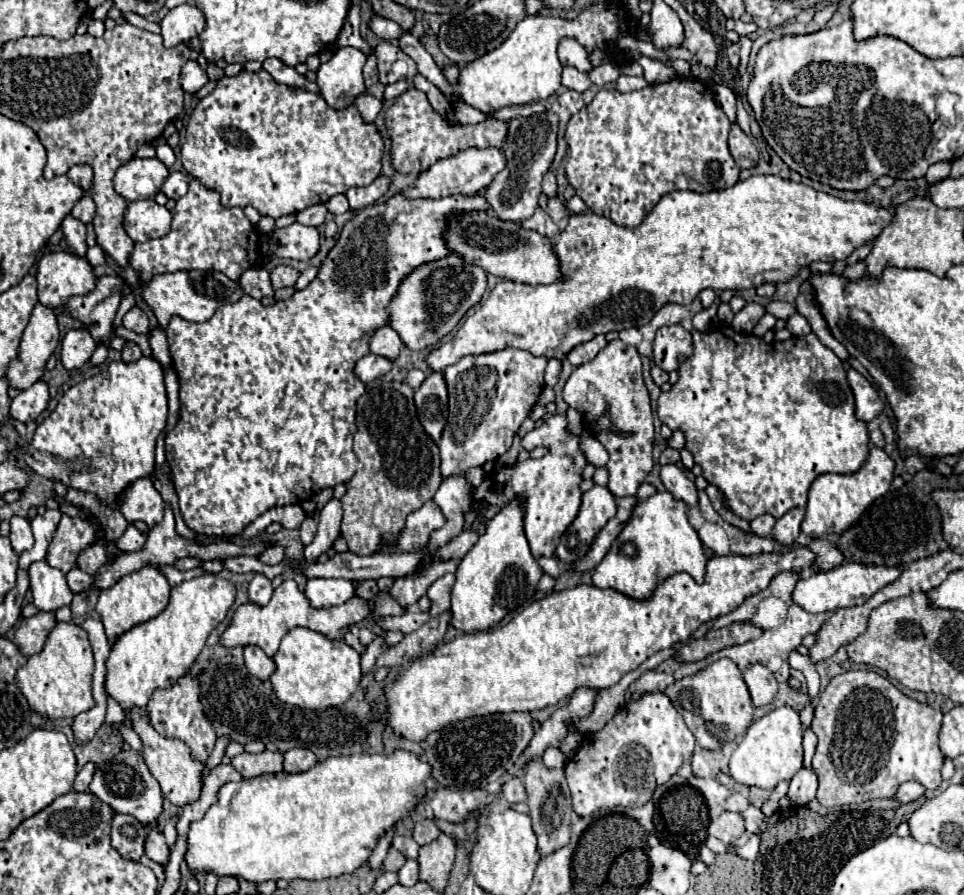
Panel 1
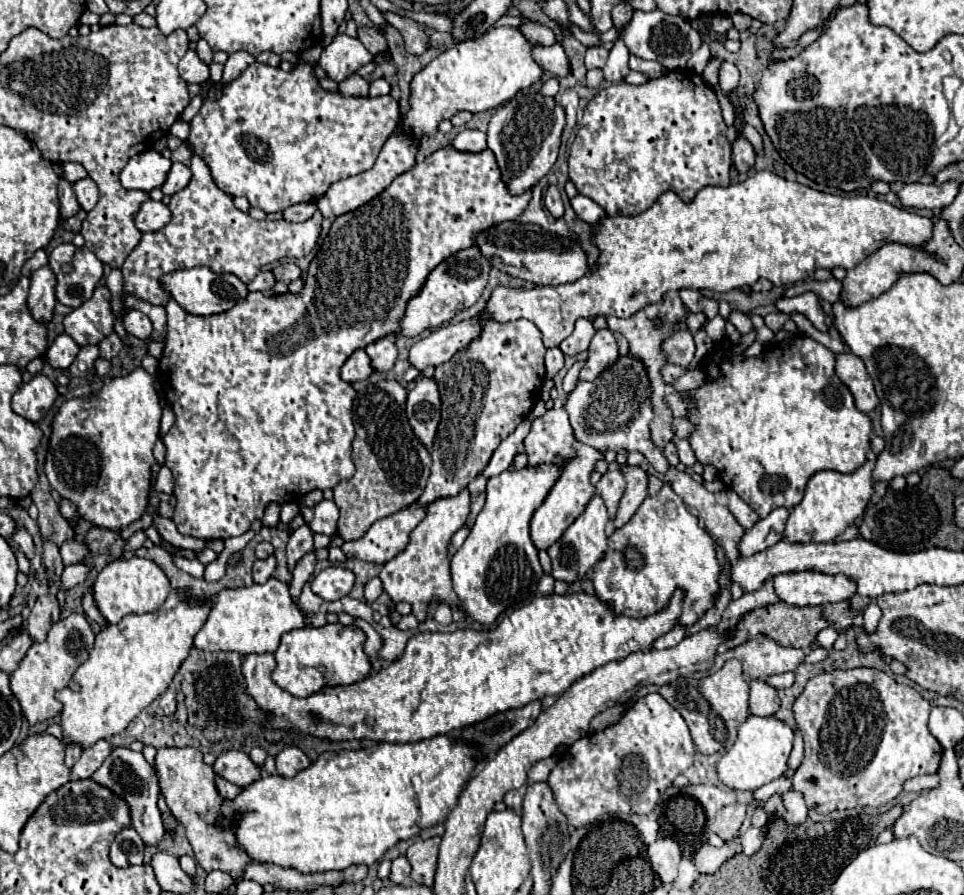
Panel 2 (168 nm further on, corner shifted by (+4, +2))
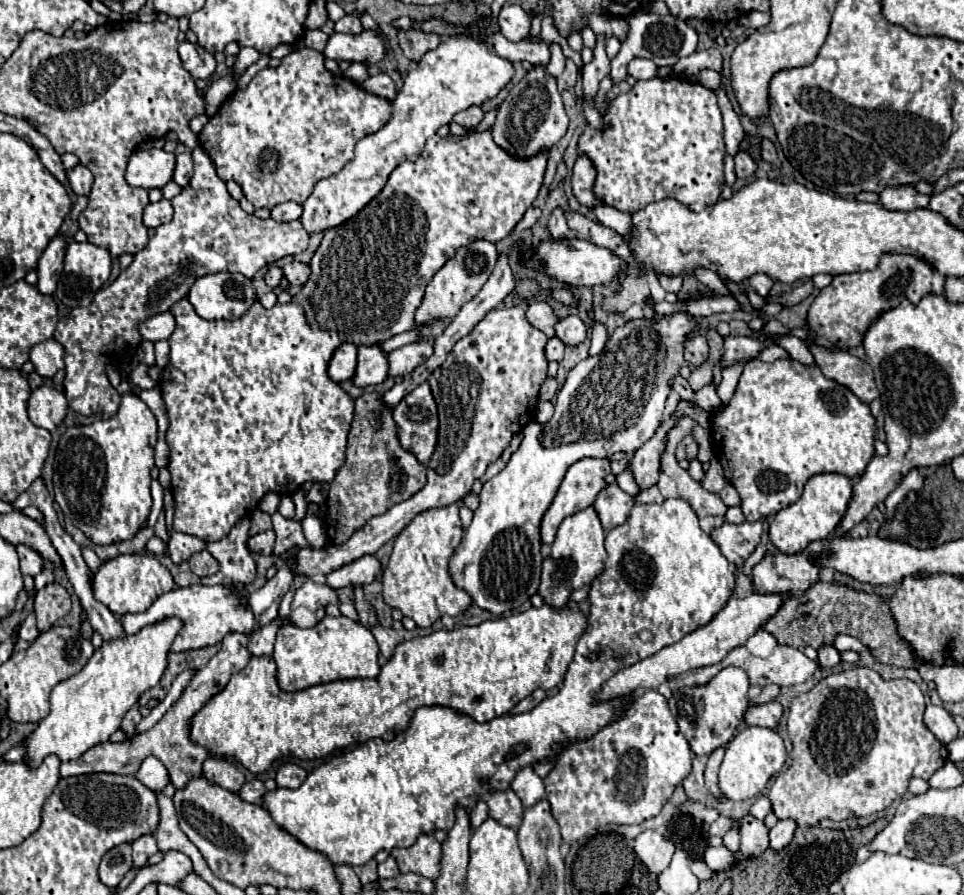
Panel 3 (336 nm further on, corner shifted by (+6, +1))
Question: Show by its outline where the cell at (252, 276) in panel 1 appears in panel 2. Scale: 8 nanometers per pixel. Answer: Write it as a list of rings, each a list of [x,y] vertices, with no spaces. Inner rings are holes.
[[[260,271],[260,273],[254,277],[254,281],[248,285],[248,289],[250,289],[250,291],[268,291],[268,289],[274,287],[274,283],[276,283],[276,279],[274,279],[272,271]]]

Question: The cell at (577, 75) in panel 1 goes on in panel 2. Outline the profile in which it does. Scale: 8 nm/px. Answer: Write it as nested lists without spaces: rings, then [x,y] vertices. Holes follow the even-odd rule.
[[[560,43],[552,47],[534,47],[534,59],[558,79],[570,75],[570,61]]]

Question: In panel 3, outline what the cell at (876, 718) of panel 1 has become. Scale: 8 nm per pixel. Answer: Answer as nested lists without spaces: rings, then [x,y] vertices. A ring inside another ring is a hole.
[[[852,668],[852,670],[844,670],[840,674],[832,674],[824,680],[820,680],[812,690],[800,694],[792,706],[790,706],[790,714],[788,714],[788,736],[792,740],[792,766],[780,774],[776,778],[776,782],[772,784],[770,788],[770,802],[772,802],[772,810],[774,814],[778,816],[778,820],[786,820],[786,818],[792,818],[800,828],[806,828],[806,826],[816,826],[822,818],[830,818],[830,820],[848,820],[848,818],[860,818],[860,816],[870,816],[870,814],[876,814],[884,808],[888,808],[896,798],[904,796],[908,792],[908,782],[910,778],[918,776],[918,778],[924,778],[928,780],[938,768],[944,766],[944,762],[948,760],[948,750],[946,746],[936,740],[936,736],[926,728],[926,724],[922,722],[922,714],[924,714],[924,708],[926,708],[926,702],[924,702],[924,694],[922,690],[916,686],[916,682],[912,680],[882,680],[874,670],[870,668]]]

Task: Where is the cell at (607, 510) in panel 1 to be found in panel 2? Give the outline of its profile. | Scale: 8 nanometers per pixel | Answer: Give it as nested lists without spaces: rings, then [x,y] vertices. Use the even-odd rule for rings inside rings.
[[[594,495],[590,499],[590,503],[586,505],[584,513],[564,531],[564,535],[548,549],[548,555],[552,559],[552,577],[554,579],[562,579],[566,583],[578,581],[586,575],[586,571],[604,555],[606,551],[606,525],[608,525],[610,517],[606,511],[606,505],[602,501],[600,495]]]

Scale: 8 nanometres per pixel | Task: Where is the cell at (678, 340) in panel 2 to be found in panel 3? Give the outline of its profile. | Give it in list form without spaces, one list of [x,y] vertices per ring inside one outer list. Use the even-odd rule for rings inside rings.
[[[700,334],[690,338],[688,344],[686,344],[686,350],[684,350],[684,356],[694,368],[704,364],[708,360],[708,342],[706,342],[706,338],[700,336]]]

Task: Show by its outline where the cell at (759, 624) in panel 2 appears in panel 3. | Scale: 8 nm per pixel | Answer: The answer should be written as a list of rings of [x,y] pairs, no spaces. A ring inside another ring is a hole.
[[[816,582],[810,586],[810,590],[806,590],[806,594],[790,596],[762,628],[776,636],[778,644],[796,646],[798,650],[804,650],[806,646],[820,648],[824,644],[834,644],[838,634],[848,634],[860,638],[870,648],[872,656],[884,664],[904,668],[918,668],[922,664],[922,660],[910,650],[910,644],[898,634],[894,616],[890,614],[888,598],[882,598],[880,594],[858,592],[838,582]],[[832,614],[836,614],[836,622],[830,622]]]

